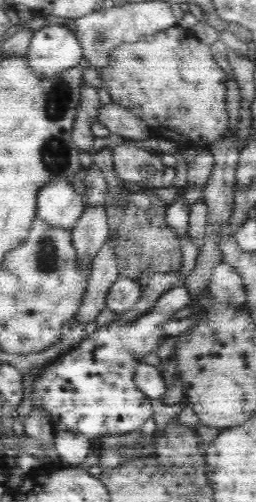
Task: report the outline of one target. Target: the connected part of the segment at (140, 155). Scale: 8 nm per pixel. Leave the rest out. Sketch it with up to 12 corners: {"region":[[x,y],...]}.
{"region":[[127,140],[112,148],[116,175],[165,194],[177,180],[159,154]]}

